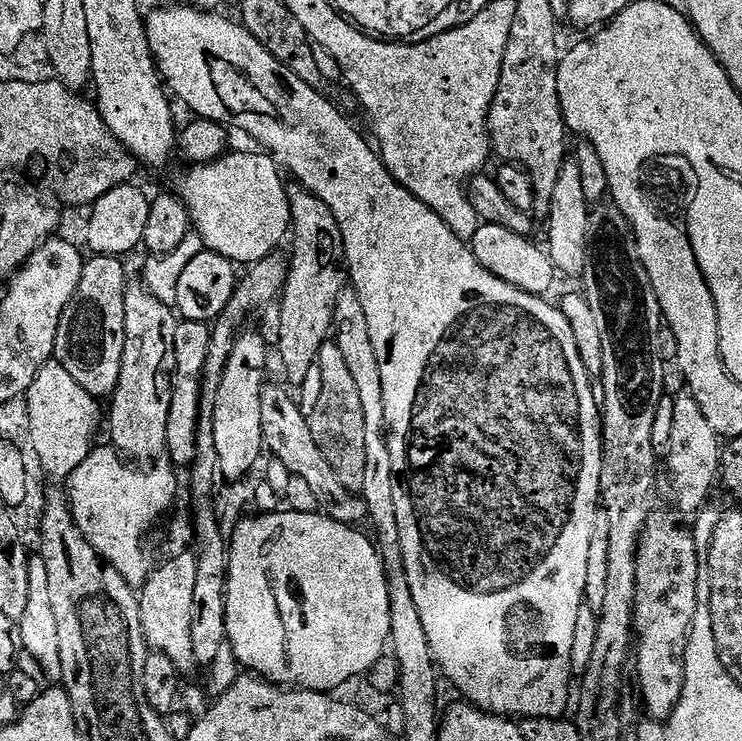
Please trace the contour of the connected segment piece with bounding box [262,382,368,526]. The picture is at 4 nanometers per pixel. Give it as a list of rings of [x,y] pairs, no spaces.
[[[268,382],[262,390],[262,434],[265,449],[269,453],[272,451],[271,455],[278,462],[282,462],[291,475],[303,478],[312,487],[323,515],[340,524],[364,524],[368,519],[368,511],[363,495],[346,490],[346,486],[342,486],[338,474],[334,474],[330,462],[326,462],[322,450],[318,450],[318,442],[314,442],[314,434],[310,434],[308,418],[303,416],[297,397],[293,393],[291,396],[287,392],[289,389],[284,388]]]

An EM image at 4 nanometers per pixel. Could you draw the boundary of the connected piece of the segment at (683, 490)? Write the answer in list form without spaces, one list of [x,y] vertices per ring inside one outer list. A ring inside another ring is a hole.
[[[681,390],[674,396],[674,427],[670,454],[666,458],[668,472],[672,475],[672,488],[676,491],[676,500],[691,514],[704,511],[709,503],[708,495],[712,487],[718,484],[720,475],[720,457],[722,440],[706,422],[706,414],[702,414],[702,406],[692,397],[691,392]]]

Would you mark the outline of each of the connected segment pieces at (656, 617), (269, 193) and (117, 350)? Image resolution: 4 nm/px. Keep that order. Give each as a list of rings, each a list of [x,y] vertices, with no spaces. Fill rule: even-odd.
[[[653,511],[640,535],[636,551],[636,626],[638,637],[638,670],[641,672],[640,690],[644,693],[643,707],[651,719],[667,721],[678,706],[684,685],[684,659],[688,635],[694,622],[698,602],[698,550],[691,527],[683,528],[672,512]]]
[[[232,152],[221,156],[212,164],[189,167],[189,172],[185,174],[178,189],[178,195],[188,207],[194,232],[200,236],[203,247],[207,251],[222,254],[222,258],[237,266],[251,266],[262,258],[273,255],[283,240],[285,243],[292,223],[288,189],[281,169],[271,155],[256,152]]]
[[[93,255],[85,259],[82,282],[74,298],[60,315],[54,358],[70,373],[70,378],[97,398],[111,397],[122,370],[122,350],[126,342],[126,302],[124,295],[130,277],[124,273],[125,261],[118,256]]]

